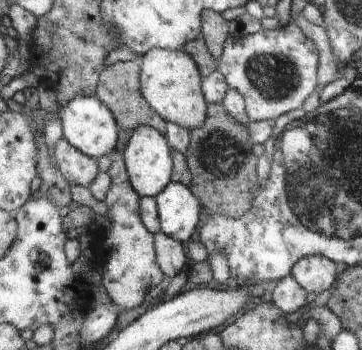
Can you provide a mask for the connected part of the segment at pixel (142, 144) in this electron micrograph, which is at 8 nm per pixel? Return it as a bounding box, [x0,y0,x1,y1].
[123,125,173,198]

